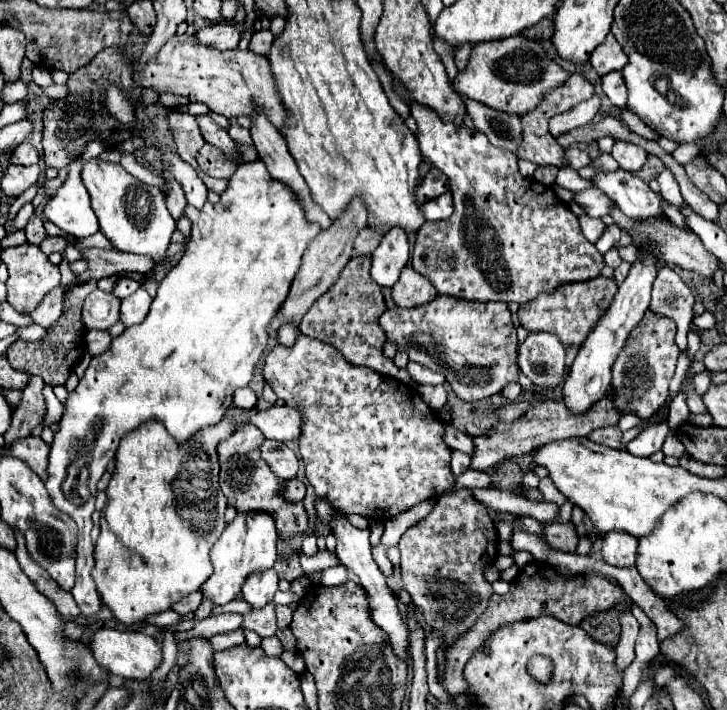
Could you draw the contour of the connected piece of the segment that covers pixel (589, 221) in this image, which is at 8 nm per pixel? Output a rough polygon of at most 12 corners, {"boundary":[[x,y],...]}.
{"boundary":[[587,214],[577,216],[581,230],[589,242],[597,242],[605,224]]}

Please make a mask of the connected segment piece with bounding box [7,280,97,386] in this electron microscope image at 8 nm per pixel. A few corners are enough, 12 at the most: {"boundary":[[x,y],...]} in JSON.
{"boundary":[[95,280],[65,292],[63,316],[41,342],[7,350],[13,370],[65,384],[85,354],[83,300]]}

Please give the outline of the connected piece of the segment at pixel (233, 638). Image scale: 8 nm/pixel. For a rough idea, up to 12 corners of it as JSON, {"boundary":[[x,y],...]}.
{"boundary":[[241,628],[213,636],[213,650],[223,650],[245,642]]}

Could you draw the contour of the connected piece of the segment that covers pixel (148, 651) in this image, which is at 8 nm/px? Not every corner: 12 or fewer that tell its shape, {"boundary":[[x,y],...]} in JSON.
{"boundary":[[101,628],[87,648],[103,670],[147,680],[161,664],[155,638]]}

